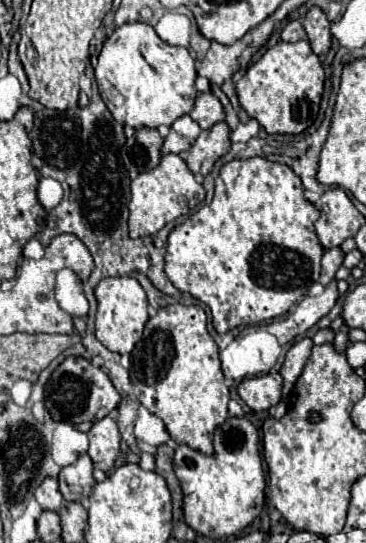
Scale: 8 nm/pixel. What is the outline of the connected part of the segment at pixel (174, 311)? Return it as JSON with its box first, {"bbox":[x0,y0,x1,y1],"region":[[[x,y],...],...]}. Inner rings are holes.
{"bbox":[130,304,230,452],"region":[[[170,304],[152,316],[142,340],[132,350],[130,378],[140,388],[140,404],[160,416],[168,434],[178,444],[188,444],[200,452],[214,452],[212,434],[228,418],[230,392],[222,376],[218,346],[206,330],[206,312],[202,306]]]}

